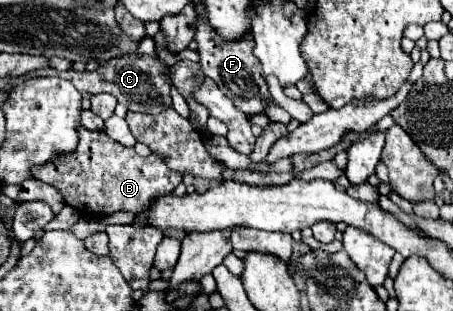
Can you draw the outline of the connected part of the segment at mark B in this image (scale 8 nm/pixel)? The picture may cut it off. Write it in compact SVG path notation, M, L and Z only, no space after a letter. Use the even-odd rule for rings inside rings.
M78 126L76 130L80 136L76 150L58 156L48 164L34 166L32 176L58 188L64 196L64 202L82 214L108 216L118 210L136 214L146 208L150 198L170 194L182 182L182 174L166 168L166 164L156 154L142 158L134 152L134 148L118 144L102 130L92 132L84 126Z

